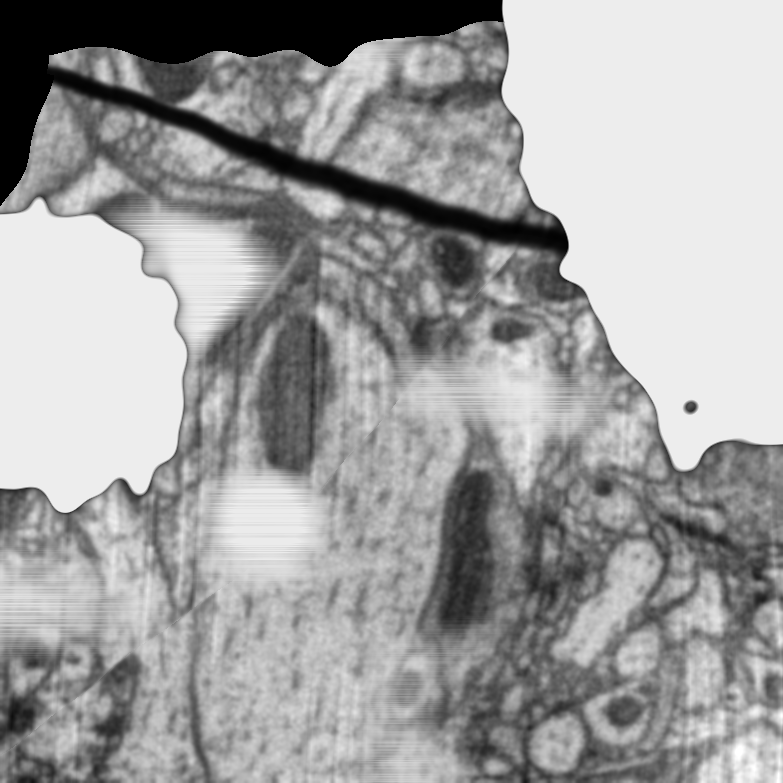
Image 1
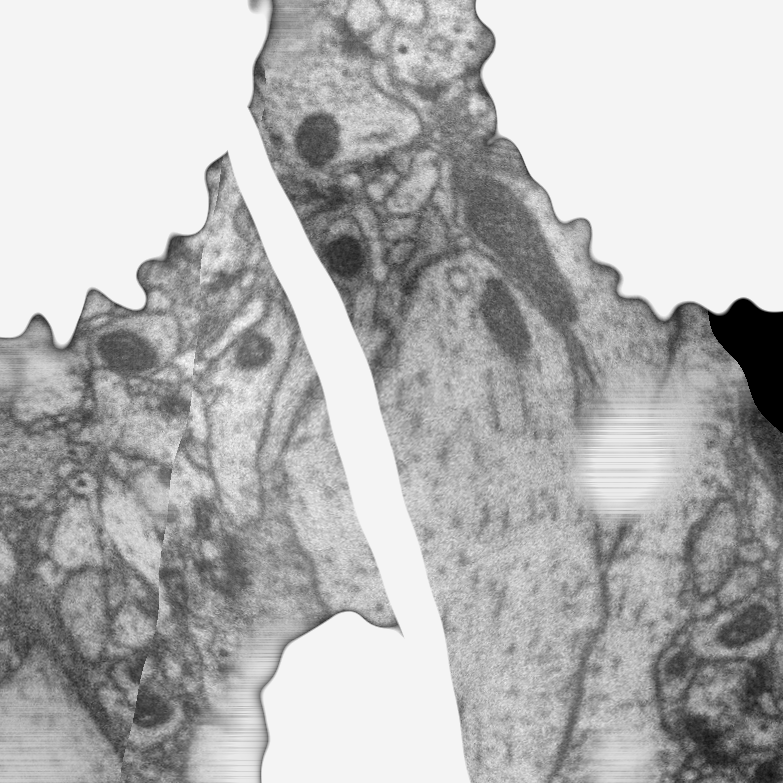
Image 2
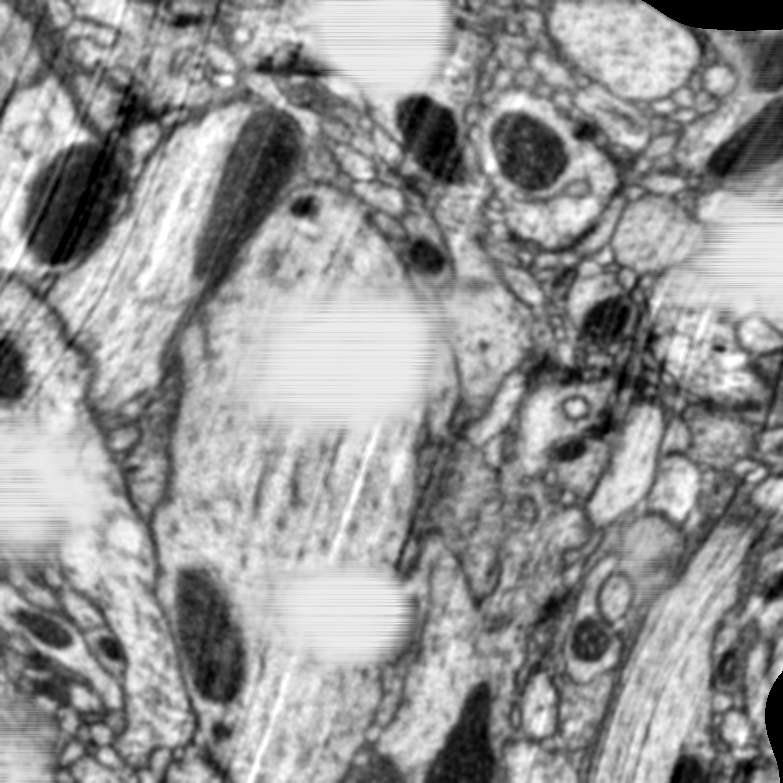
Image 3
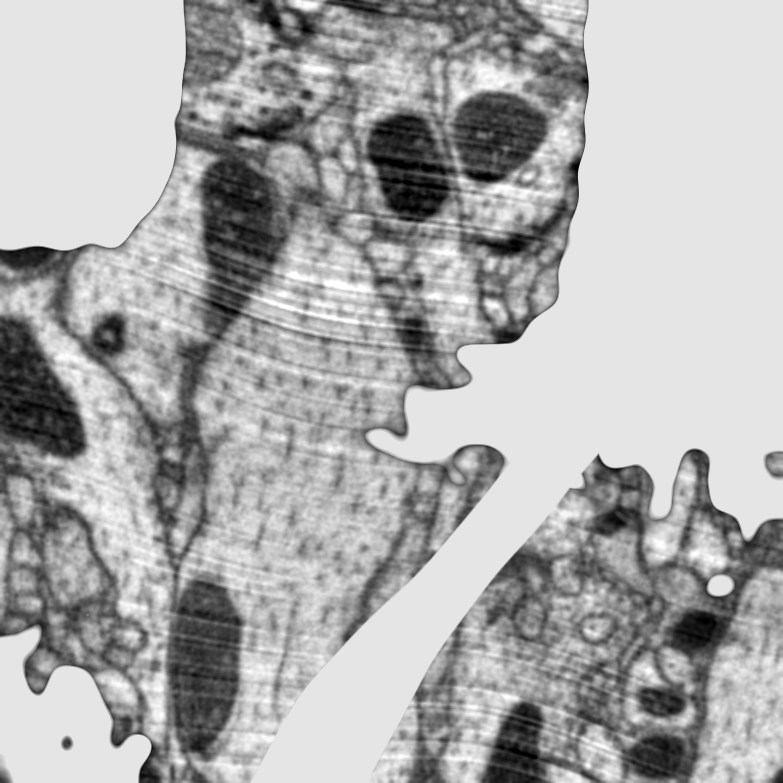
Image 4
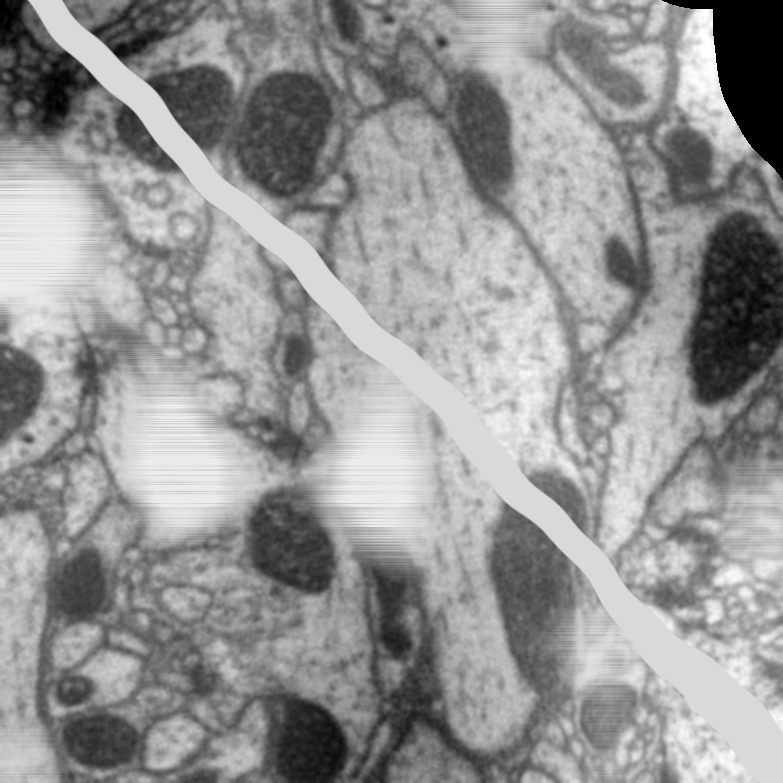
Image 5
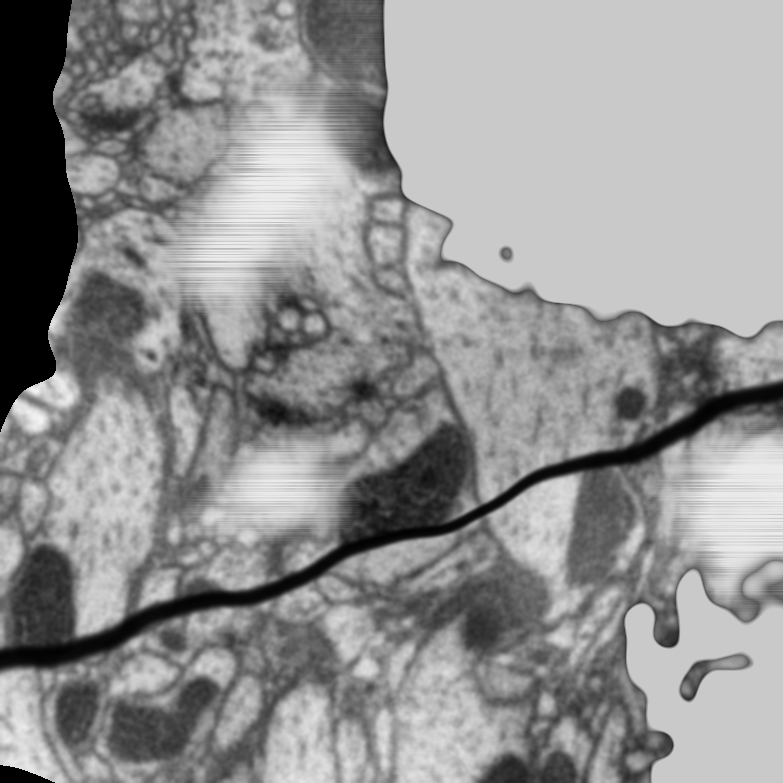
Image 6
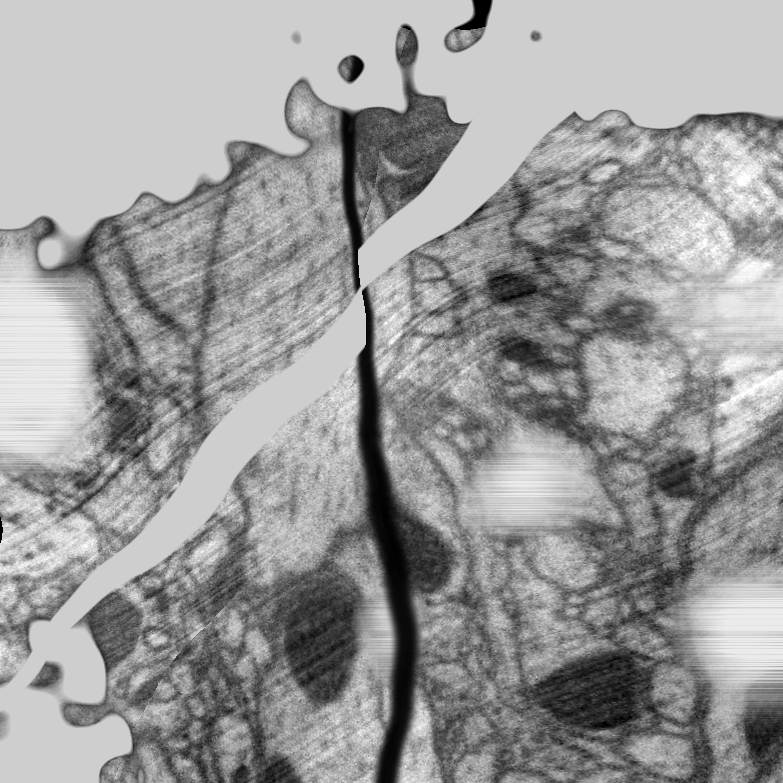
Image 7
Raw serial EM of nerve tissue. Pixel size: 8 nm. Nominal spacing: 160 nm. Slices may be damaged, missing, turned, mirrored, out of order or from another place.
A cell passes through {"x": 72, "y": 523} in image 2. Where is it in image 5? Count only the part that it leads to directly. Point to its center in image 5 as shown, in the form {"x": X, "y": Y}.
{"x": 87, "y": 489}

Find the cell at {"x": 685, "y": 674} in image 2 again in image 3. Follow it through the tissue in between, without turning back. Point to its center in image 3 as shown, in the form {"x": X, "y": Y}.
{"x": 105, "y": 648}

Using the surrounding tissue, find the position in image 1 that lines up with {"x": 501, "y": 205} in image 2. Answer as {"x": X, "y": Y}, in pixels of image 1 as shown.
{"x": 275, "y": 207}

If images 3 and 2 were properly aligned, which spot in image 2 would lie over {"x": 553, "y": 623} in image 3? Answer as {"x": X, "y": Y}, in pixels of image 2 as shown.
{"x": 187, "y": 678}

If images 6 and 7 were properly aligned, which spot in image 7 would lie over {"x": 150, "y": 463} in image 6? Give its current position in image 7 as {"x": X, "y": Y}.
{"x": 704, "y": 578}

